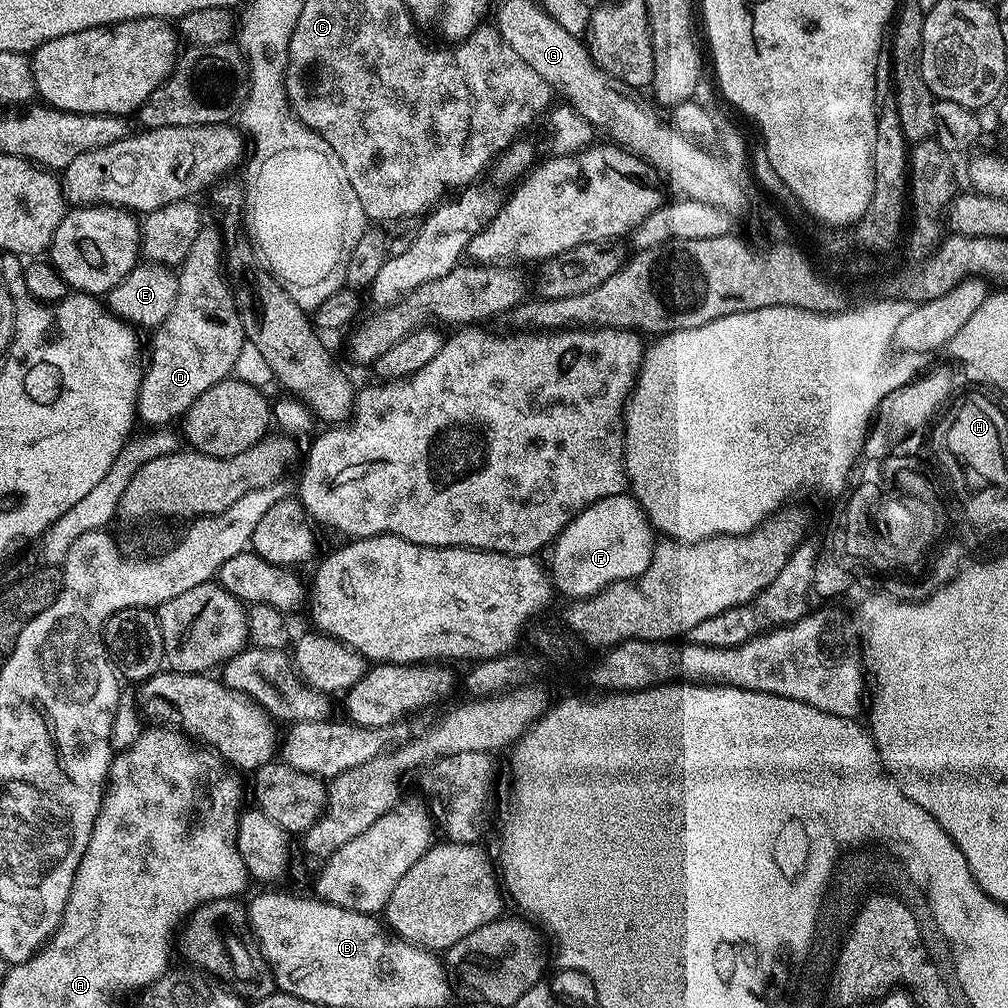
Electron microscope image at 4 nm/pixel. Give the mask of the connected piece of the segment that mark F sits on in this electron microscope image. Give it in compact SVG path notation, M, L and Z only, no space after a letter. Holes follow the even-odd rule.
M611 496L583 508L551 545L550 576L557 593L568 598L595 596L607 584L619 580L634 580L650 566L652 552L657 546L654 529L648 515L635 496ZM572 576L576 580L572 580Z

